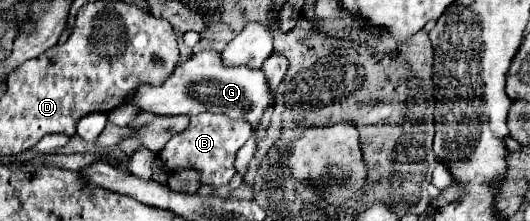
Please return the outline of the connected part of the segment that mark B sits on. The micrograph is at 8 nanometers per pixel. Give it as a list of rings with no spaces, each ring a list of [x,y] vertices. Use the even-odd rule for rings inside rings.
[[[202,113],[196,117],[190,117],[190,125],[176,133],[164,149],[158,153],[158,159],[168,167],[170,171],[176,169],[196,169],[200,183],[202,185],[228,185],[232,175],[236,173],[234,169],[234,157],[236,151],[252,137],[252,125],[242,119],[230,119],[226,115],[216,115],[216,113]]]

